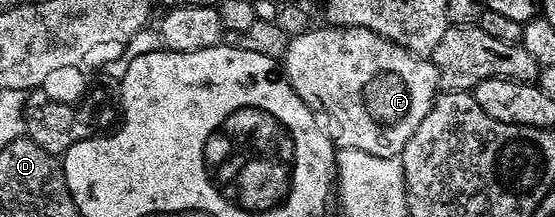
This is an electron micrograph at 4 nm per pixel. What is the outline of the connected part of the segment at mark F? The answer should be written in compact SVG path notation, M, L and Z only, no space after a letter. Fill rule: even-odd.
M311 27L304 35L290 38L284 58L286 82L294 88L300 99L310 103L315 97L322 104L323 111L330 116L330 121L334 124L333 140L341 148L355 149L368 155L380 155L384 159L397 158L408 139L416 135L416 127L420 127L424 115L428 115L439 92L438 71L433 60L410 53L367 29L321 28Z

